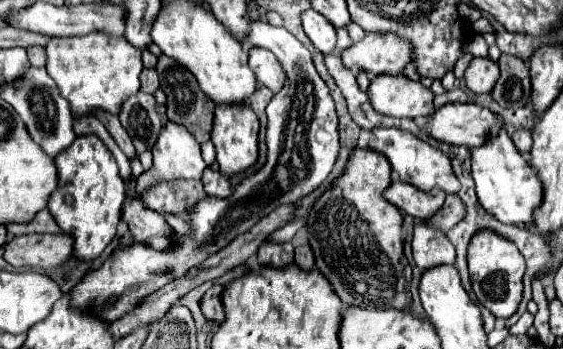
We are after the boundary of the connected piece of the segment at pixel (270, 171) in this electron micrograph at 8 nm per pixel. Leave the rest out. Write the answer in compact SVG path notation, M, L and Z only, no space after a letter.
M252 22L248 42L252 46L262 46L272 50L288 80L280 92L270 100L266 114L266 144L268 158L256 174L248 174L236 186L228 198L206 196L198 200L190 210L186 222L192 228L192 234L170 234L170 250L154 250L148 244L132 242L130 246L118 248L98 270L84 274L84 278L72 288L70 306L76 310L88 310L106 324L122 318L134 310L146 296L158 292L168 282L186 276L186 272L202 264L208 256L216 254L228 246L236 236L250 230L260 218L268 216L280 204L290 204L302 200L314 192L326 176L332 172L338 158L338 116L334 112L334 100L328 92L328 86L318 76L310 52L280 26L270 26L268 22Z

